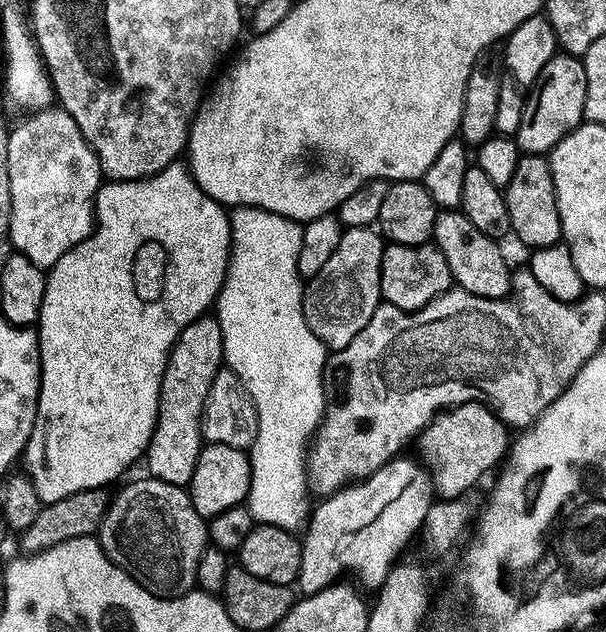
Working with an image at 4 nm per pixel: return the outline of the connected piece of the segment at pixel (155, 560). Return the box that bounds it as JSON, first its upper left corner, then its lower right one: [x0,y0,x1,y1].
[99,476,210,598]

